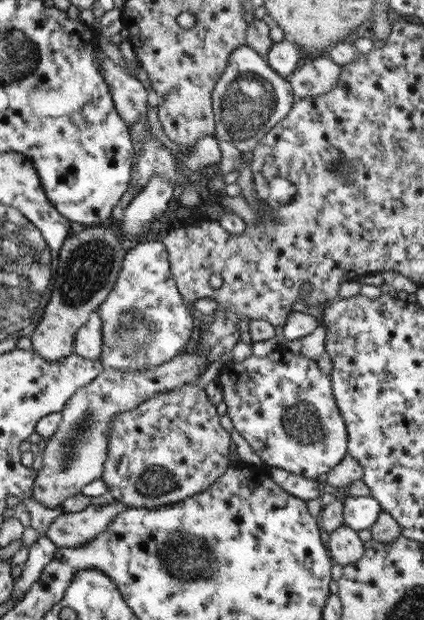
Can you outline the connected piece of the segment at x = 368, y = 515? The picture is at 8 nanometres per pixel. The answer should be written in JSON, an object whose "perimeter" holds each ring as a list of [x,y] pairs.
{"perimeter":[[[344,495],[343,525],[351,527],[354,531],[362,531],[378,519],[383,511],[380,503],[371,495],[368,497],[352,497]]]}

